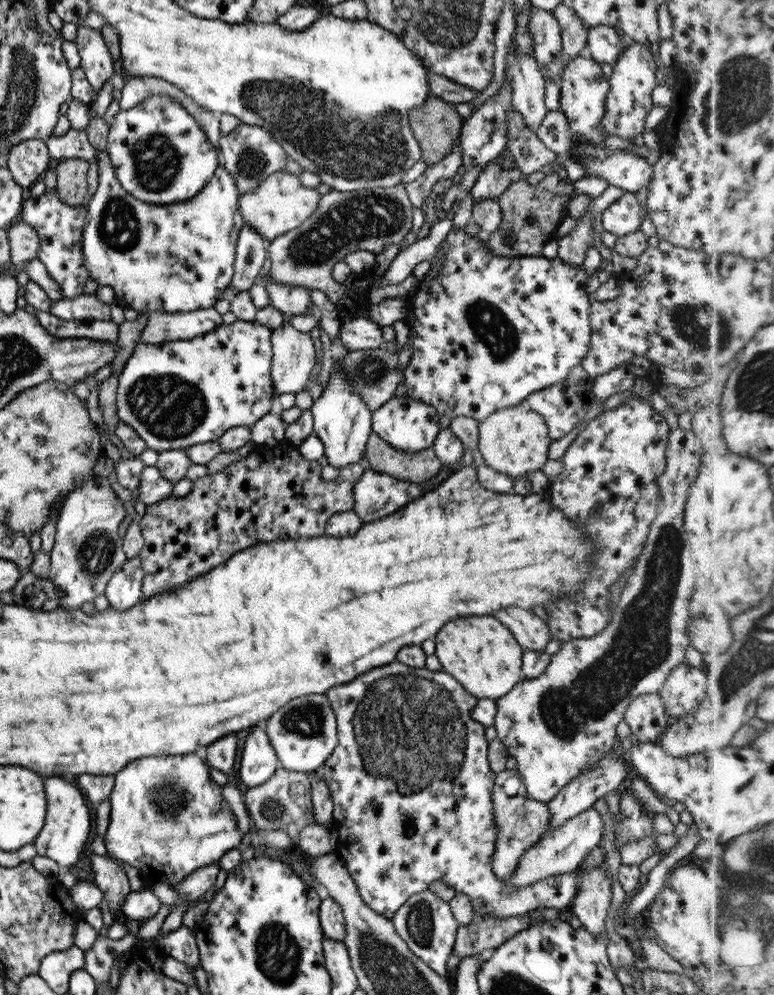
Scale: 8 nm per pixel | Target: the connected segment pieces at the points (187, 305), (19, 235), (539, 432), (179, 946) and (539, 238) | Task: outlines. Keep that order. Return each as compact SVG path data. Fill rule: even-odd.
M98 150L96 152L96 159L98 159L96 161L98 164L99 175L98 190L96 190L94 196L92 196L91 201L88 202L86 224L82 231L82 253L84 254L84 264L88 269L89 276L96 280L100 286L111 286L115 292L115 298L121 298L121 300L123 300L123 307L129 307L138 312L155 310L156 312L162 313L182 313L214 307L216 301L223 297L222 294L224 294L231 284L238 235L240 229L246 223L244 222L242 213L239 211L238 187L235 186L234 178L228 174L223 168L223 165L219 165L216 173L214 173L214 177L210 179L200 193L193 196L190 200L166 205L154 205L139 201L137 198L126 193L126 190L124 190L120 185L120 182L118 182L118 179L116 179L116 171L114 171L114 166L112 166L107 152Z
M18 220L6 228L10 244L11 265L14 273L18 273L22 264L33 260L40 251L40 237L37 230Z
M524 404L502 408L493 412L478 425L479 428L479 451L485 464L502 474L506 474L513 480L518 479L527 472L541 470L548 459L548 448L553 440L549 437L549 430L545 420L538 413L525 407Z
M182 925L178 930L165 934L160 938L160 947L178 962L184 962L190 968L195 968L201 962L199 948L197 947L196 934L190 928Z
M556 173L512 184L498 198L503 219L484 246L498 257L541 257L546 242L556 236L558 225L566 217L567 205L575 196L572 189L572 181L560 180Z

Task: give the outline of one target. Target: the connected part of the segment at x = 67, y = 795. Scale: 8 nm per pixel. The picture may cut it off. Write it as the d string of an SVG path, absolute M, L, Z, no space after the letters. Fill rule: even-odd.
M66 777L48 778L44 784L46 790L46 816L44 826L40 829L38 837L33 842L36 847L37 854L40 856L48 856L54 862L58 863L61 869L74 867L80 860L80 854L84 852L90 832L92 832L92 824L90 823L89 803L82 791L76 785L74 779Z

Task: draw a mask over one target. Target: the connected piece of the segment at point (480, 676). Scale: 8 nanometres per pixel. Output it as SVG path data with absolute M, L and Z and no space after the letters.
M466 616L448 622L436 634L436 656L444 670L452 674L478 700L497 699L514 688L525 676L522 668L522 646L510 630L492 616Z

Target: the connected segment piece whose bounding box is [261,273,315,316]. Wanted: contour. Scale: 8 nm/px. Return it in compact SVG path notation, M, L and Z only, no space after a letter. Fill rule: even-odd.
M269 276L261 281L267 288L271 305L284 314L305 316L314 309L310 300L310 292L303 286L280 284Z

